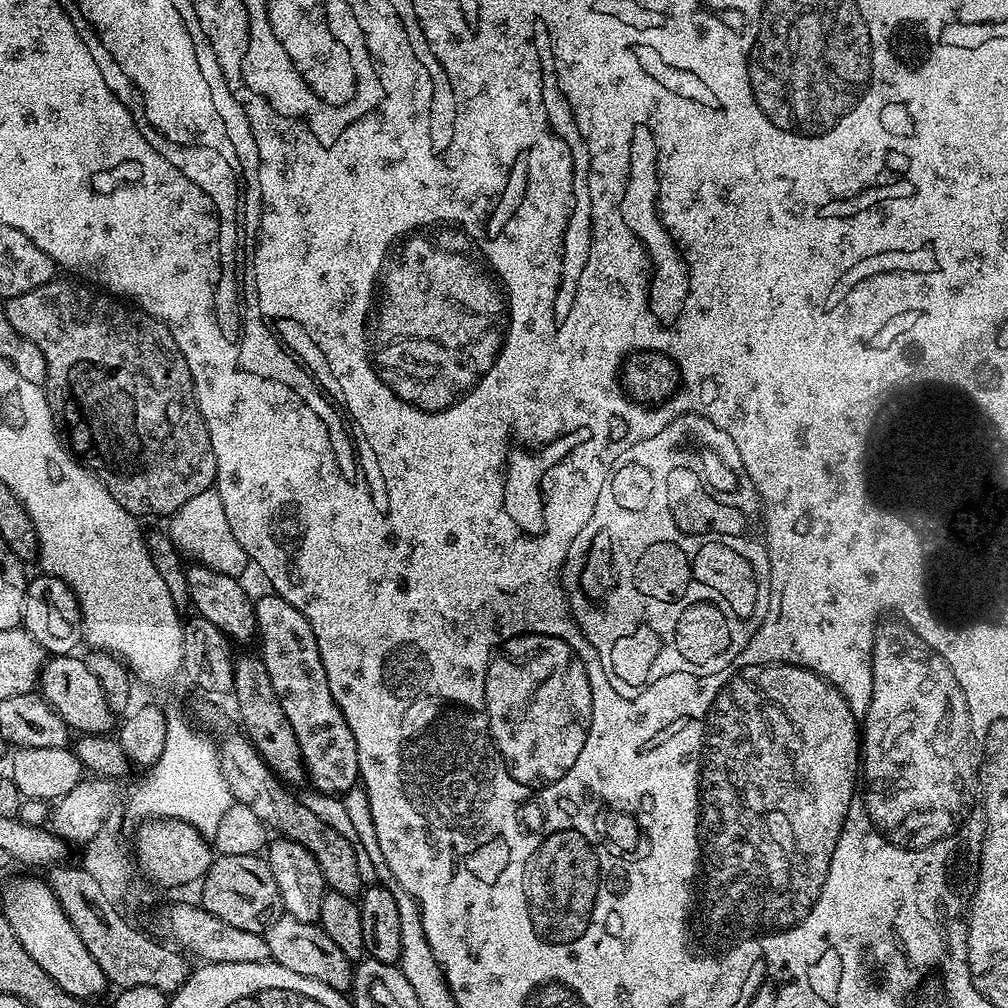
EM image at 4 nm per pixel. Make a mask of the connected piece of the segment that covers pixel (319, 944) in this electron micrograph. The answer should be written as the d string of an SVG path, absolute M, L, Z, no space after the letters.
M281 914L272 925L263 931L269 947L269 954L275 963L286 966L286 970L294 970L294 974L302 974L302 978L314 978L314 982L322 982L334 990L345 994L352 991L353 961L338 950L337 944L320 928L319 923L298 922L298 918Z

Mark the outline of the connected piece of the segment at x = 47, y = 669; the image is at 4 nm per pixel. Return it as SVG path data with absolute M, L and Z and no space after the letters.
M79 655L52 656L45 659L40 669L38 681L39 695L68 724L69 729L76 734L103 736L111 733L114 713L106 702L106 694L102 694L102 686L98 686L98 678L94 678L87 659Z

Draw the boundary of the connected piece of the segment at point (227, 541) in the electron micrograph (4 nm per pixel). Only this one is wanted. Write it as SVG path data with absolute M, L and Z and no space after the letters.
M215 487L208 488L202 494L190 498L186 506L182 506L170 517L170 525L166 532L173 543L185 557L193 556L197 565L209 568L222 574L243 577L244 567L250 561L246 550L238 546L238 538L234 538L234 530L230 530L230 522L226 519L226 506L222 506L222 498Z

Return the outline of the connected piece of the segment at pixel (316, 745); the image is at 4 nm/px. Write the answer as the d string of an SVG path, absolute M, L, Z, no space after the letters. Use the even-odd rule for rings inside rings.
M267 594L261 600L255 601L256 606L256 631L258 633L258 641L260 640L260 649L258 655L266 666L266 671L270 673L270 682L274 685L274 694L278 694L278 702L282 702L282 710L286 714L286 718L290 718L290 726L294 728L294 738L298 738L298 746L300 753L304 759L304 767L306 769L307 779L312 780L312 784L320 792L337 792L343 794L351 788L357 787L360 779L360 767L358 766L358 746L354 742L354 734L350 734L350 726L346 724L346 718L342 714L342 710L338 706L338 702L334 702L334 694L330 694L330 682L326 682L326 666L322 666L322 654L318 654L318 638L314 638L314 630L310 626L310 622L306 622L306 618L302 614L302 610L298 610L294 606L290 606L290 602L286 602L286 598L275 594Z

